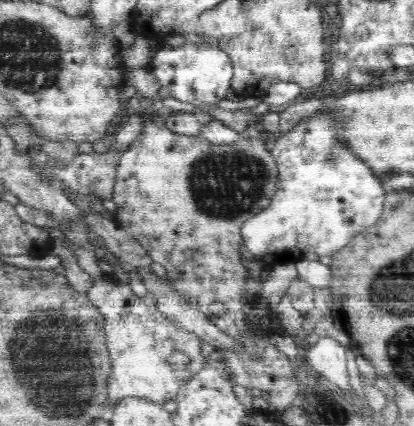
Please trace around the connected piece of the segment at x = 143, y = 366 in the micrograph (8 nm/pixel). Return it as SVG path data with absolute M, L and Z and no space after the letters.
M102 275L93 279L86 295L104 316L106 345L112 359L112 375L108 379L110 407L114 407L126 395L162 405L165 401L174 400L180 387L195 373L174 373L168 363L168 357L177 351L192 359L200 357L202 339L194 332L180 329L165 313L160 312L149 291L142 297L136 296L130 285L120 282L115 277Z

